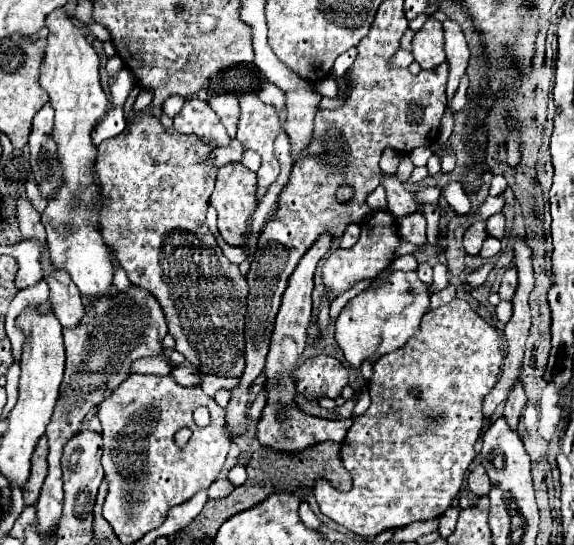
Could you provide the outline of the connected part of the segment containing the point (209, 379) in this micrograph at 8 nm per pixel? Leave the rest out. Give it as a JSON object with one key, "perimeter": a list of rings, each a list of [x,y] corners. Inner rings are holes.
{"perimeter":[[[202,374],[200,387],[209,397],[214,397],[218,390],[227,388],[228,383],[231,383],[232,391],[239,384],[239,378],[227,378],[213,374]]]}

